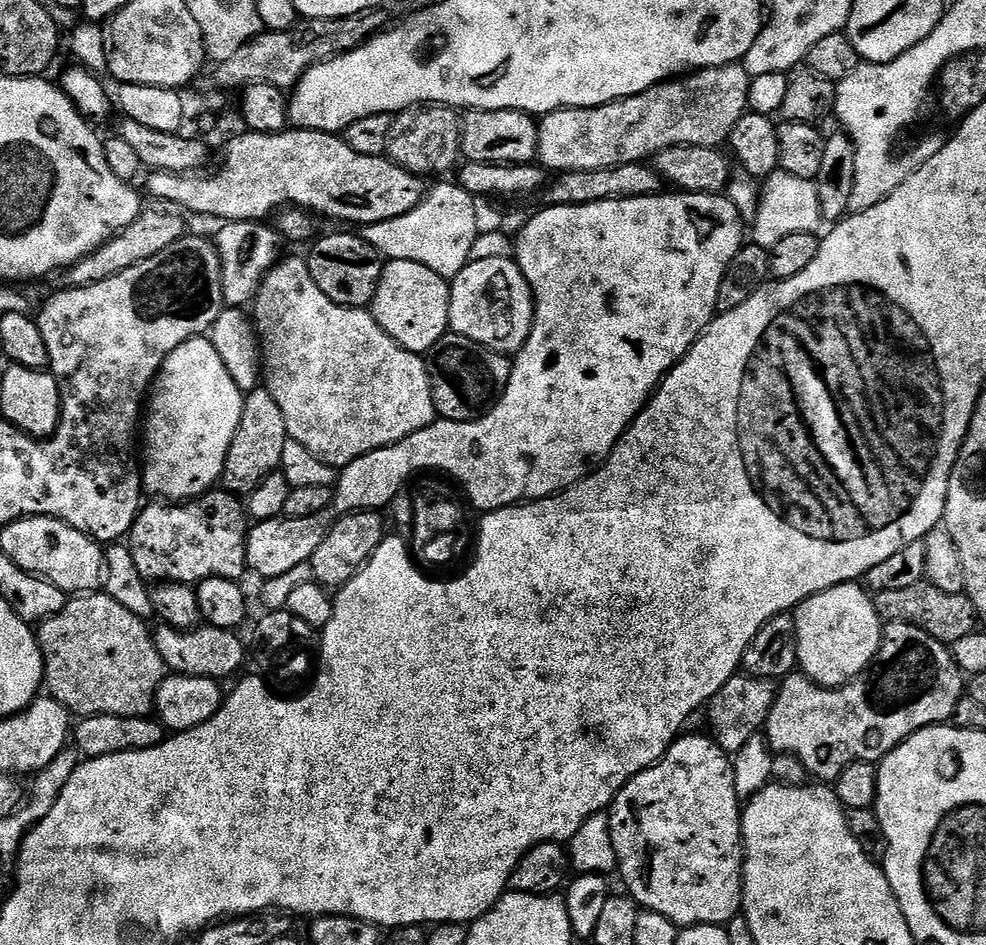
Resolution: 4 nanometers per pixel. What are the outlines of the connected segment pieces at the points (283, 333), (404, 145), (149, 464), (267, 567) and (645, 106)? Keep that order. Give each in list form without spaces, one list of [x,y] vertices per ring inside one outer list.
[[[292,256],[289,260],[284,258],[277,262],[268,271],[264,281],[260,283],[260,289],[254,301],[255,308],[254,325],[256,335],[259,336],[259,348],[262,353],[263,387],[267,388],[270,394],[274,394],[274,402],[278,402],[278,407],[282,409],[282,415],[286,418],[286,430],[289,437],[297,440],[302,446],[306,446],[306,450],[313,452],[322,462],[333,466],[349,464],[358,459],[359,456],[365,456],[367,452],[397,444],[402,438],[436,423],[438,417],[425,357],[421,353],[406,350],[398,342],[394,342],[394,338],[390,338],[390,334],[386,334],[386,330],[382,330],[382,326],[378,326],[378,322],[372,316],[371,311],[363,308],[343,308],[334,302],[330,302],[330,298],[326,298],[326,294],[322,294],[322,290],[318,290],[314,278],[310,278],[307,259],[300,257],[299,260],[298,257]]]
[[[430,104],[427,106],[417,106],[405,108],[403,112],[395,113],[392,116],[390,126],[390,138],[388,139],[387,157],[398,166],[410,170],[416,176],[431,178],[435,172],[448,172],[452,167],[457,167],[456,159],[461,159],[460,151],[460,126],[462,120],[457,109],[450,108],[446,104]]]
[[[197,338],[188,340],[178,350],[174,350],[164,360],[164,365],[160,368],[160,373],[152,381],[150,395],[146,400],[146,415],[142,420],[142,488],[149,497],[163,498],[168,502],[187,502],[195,500],[197,496],[204,495],[213,487],[212,484],[221,479],[224,474],[224,463],[230,450],[230,442],[234,442],[234,430],[238,430],[240,419],[242,418],[242,406],[244,405],[245,393],[234,384],[234,378],[230,376],[230,371],[226,370],[222,358],[219,357],[218,351],[212,345],[211,339]]]
[[[332,498],[330,506],[311,515],[305,520],[298,518],[276,517],[257,521],[248,531],[247,560],[249,569],[260,575],[261,579],[279,577],[298,565],[309,563],[315,550],[325,541],[333,526],[344,516],[354,512],[352,506],[336,504]]]
[[[737,62],[717,68],[702,68],[679,78],[666,80],[663,84],[655,84],[642,94],[634,94],[625,100],[615,100],[602,106],[559,108],[557,112],[545,112],[539,121],[540,145],[536,151],[538,163],[549,173],[559,174],[644,162],[670,146],[685,144],[720,148],[731,141],[734,126],[738,126],[738,122],[749,111],[748,95],[751,85],[752,77],[743,63]]]

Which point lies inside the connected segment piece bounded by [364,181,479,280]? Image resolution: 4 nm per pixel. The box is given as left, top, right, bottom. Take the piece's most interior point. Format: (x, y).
(439, 233)

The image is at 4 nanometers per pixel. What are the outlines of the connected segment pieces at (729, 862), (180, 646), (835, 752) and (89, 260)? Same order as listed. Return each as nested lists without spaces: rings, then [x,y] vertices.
[[[681,735],[673,740],[666,754],[658,763],[650,768],[643,768],[637,776],[633,776],[624,784],[624,789],[616,795],[610,805],[609,828],[616,851],[616,867],[618,875],[624,879],[627,895],[631,896],[641,909],[657,912],[670,918],[678,926],[693,924],[719,924],[727,926],[742,912],[742,893],[744,890],[744,842],[742,839],[742,802],[736,797],[734,790],[734,770],[729,753],[723,752],[711,735],[688,736]]]
[[[160,624],[153,631],[152,640],[169,673],[223,682],[228,677],[235,677],[244,664],[244,644],[236,635],[233,629],[216,628],[213,624],[197,626],[188,632]]]
[[[888,622],[883,625],[880,649],[866,675],[855,676],[840,688],[824,688],[803,674],[785,676],[779,681],[776,701],[762,732],[773,753],[797,756],[806,766],[809,777],[816,779],[817,776],[820,782],[835,782],[846,766],[858,760],[876,764],[918,730],[947,725],[955,717],[958,702],[965,695],[966,674],[953,658],[949,645],[918,626]]]
[[[141,211],[140,216],[134,218],[134,222],[130,222],[130,226],[122,229],[117,236],[111,236],[105,244],[98,245],[78,263],[70,265],[63,273],[63,283],[69,288],[85,288],[106,278],[114,278],[114,274],[122,274],[122,270],[130,270],[130,266],[138,266],[138,262],[154,258],[154,254],[162,254],[166,246],[178,242],[186,235],[183,220],[185,217],[180,216],[175,216],[172,212]]]

